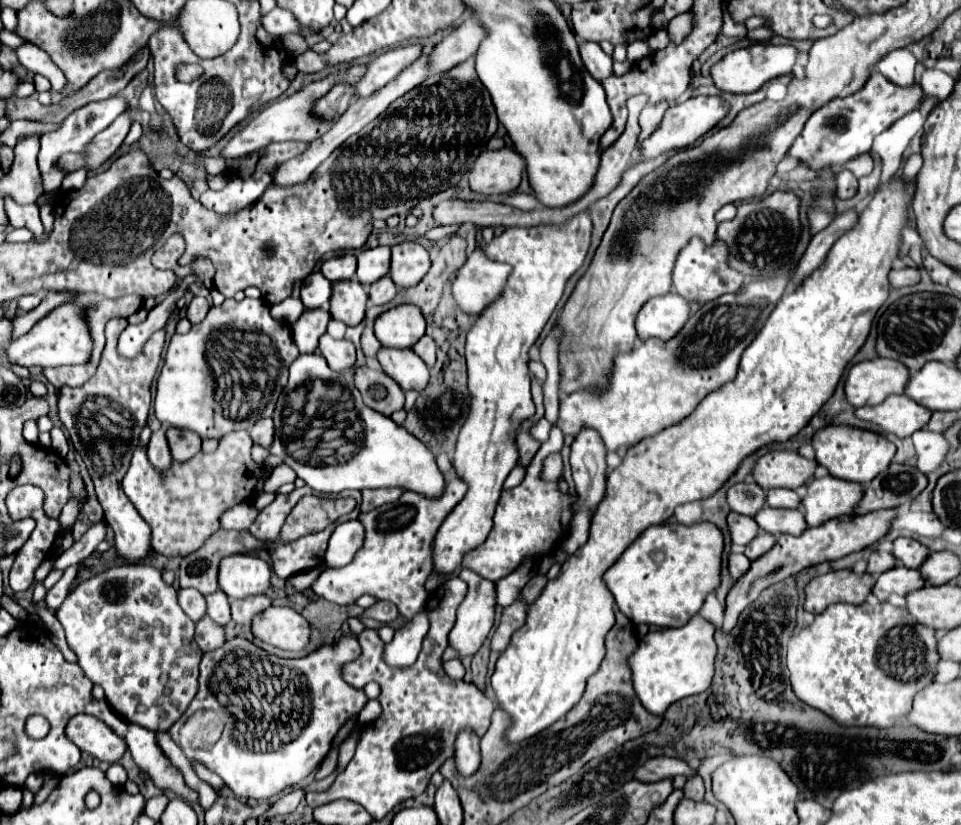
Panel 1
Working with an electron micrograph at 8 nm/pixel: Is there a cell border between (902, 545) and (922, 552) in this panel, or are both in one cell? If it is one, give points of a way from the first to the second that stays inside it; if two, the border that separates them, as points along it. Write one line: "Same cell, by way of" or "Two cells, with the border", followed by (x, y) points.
Same cell, by way of (908, 551)

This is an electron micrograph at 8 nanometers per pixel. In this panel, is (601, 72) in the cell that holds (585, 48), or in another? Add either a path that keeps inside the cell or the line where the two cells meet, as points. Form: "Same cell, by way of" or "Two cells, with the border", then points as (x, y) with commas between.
Same cell, by way of (603, 67)

